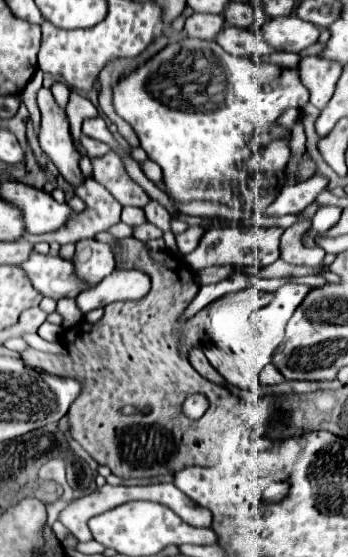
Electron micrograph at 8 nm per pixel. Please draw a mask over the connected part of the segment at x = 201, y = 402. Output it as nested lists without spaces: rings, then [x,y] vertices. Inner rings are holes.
[[[195,394],[195,396],[189,396],[189,398],[185,400],[183,412],[185,412],[189,418],[197,420],[197,418],[201,418],[201,416],[205,414],[207,406],[209,406],[209,404],[207,404],[207,398],[201,396],[201,394]]]

